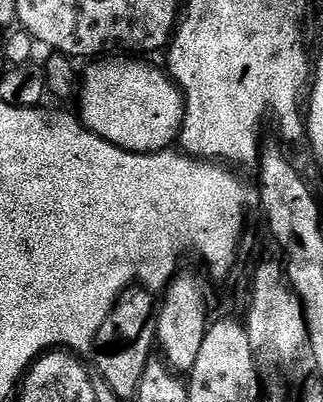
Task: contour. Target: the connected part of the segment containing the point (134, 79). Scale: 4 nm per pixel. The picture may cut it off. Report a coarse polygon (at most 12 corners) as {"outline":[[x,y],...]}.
{"outline":[[146,60],[89,63],[80,120],[134,153],[169,149],[185,99]]}

